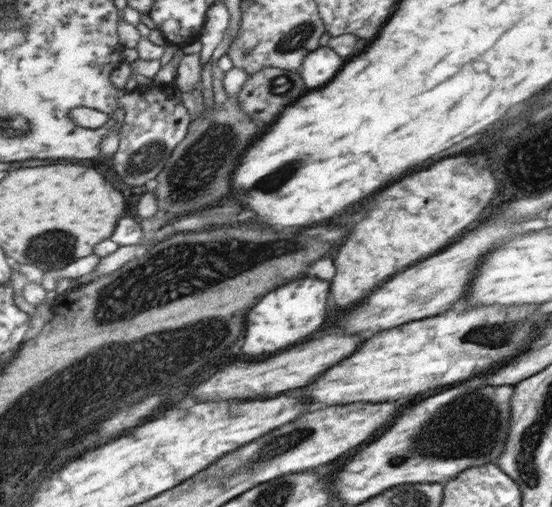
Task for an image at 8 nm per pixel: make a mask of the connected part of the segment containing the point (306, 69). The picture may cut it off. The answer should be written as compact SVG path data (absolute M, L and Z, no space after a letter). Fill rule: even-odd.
M326 45L305 55L297 73L303 79L307 89L317 89L323 87L327 81L331 81L344 62Z

